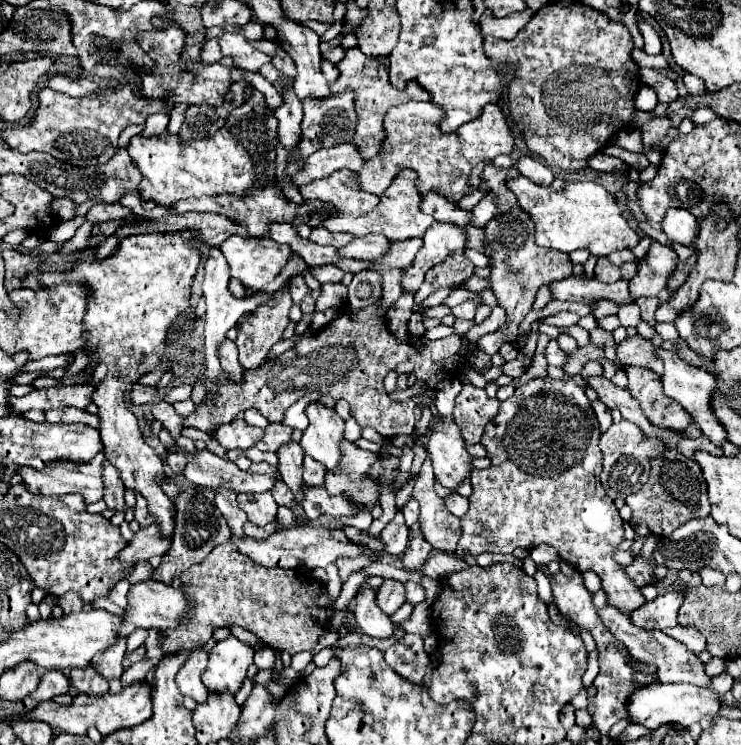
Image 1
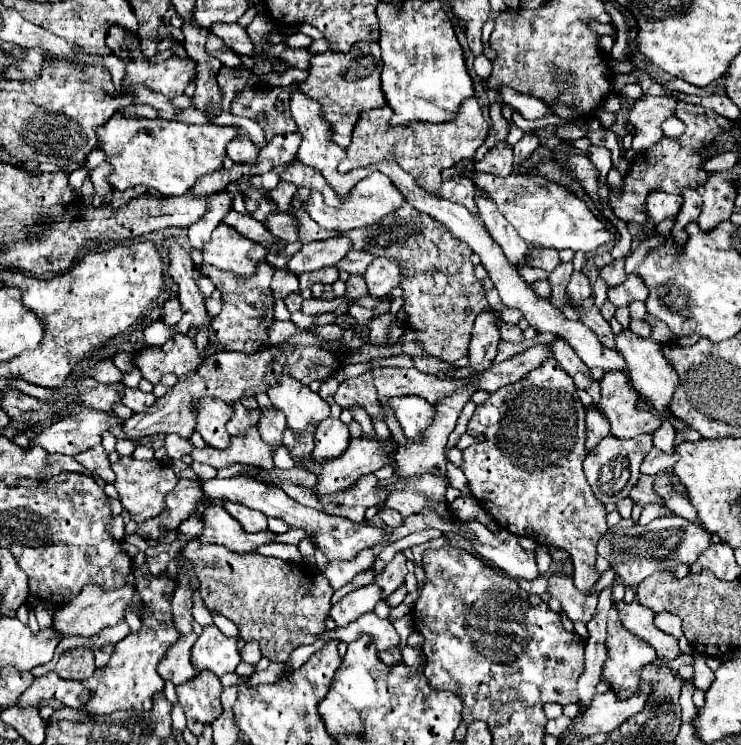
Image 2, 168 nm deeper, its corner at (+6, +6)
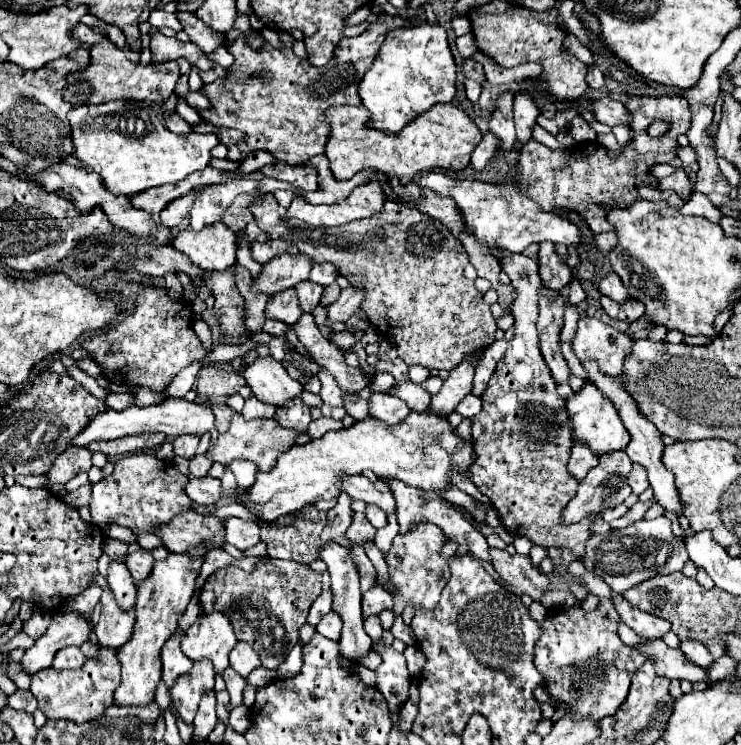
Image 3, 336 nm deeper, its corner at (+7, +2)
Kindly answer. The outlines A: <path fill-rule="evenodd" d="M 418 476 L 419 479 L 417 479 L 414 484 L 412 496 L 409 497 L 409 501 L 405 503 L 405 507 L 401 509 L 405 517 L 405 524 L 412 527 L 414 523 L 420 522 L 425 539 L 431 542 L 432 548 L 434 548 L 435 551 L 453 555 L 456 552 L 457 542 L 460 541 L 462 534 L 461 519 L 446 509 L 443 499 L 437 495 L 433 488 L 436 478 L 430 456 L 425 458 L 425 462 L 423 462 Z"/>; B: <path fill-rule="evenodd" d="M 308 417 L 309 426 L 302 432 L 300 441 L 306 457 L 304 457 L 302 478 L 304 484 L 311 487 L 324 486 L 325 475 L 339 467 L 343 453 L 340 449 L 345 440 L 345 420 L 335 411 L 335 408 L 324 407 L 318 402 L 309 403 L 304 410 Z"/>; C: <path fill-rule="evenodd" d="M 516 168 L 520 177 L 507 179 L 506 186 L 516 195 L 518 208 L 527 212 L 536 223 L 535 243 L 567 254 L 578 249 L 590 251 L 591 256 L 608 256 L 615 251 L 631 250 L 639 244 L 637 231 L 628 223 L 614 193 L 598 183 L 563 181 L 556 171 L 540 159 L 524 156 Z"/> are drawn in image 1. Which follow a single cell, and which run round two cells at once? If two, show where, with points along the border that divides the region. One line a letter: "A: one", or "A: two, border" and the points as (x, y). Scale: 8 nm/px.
A: two, border (411, 496), (418, 503), (418, 521)
B: two, border (306, 456), (312, 456), (328, 471)
C: two, border (520, 175), (522, 174), (539, 184), (549, 184), (558, 176)

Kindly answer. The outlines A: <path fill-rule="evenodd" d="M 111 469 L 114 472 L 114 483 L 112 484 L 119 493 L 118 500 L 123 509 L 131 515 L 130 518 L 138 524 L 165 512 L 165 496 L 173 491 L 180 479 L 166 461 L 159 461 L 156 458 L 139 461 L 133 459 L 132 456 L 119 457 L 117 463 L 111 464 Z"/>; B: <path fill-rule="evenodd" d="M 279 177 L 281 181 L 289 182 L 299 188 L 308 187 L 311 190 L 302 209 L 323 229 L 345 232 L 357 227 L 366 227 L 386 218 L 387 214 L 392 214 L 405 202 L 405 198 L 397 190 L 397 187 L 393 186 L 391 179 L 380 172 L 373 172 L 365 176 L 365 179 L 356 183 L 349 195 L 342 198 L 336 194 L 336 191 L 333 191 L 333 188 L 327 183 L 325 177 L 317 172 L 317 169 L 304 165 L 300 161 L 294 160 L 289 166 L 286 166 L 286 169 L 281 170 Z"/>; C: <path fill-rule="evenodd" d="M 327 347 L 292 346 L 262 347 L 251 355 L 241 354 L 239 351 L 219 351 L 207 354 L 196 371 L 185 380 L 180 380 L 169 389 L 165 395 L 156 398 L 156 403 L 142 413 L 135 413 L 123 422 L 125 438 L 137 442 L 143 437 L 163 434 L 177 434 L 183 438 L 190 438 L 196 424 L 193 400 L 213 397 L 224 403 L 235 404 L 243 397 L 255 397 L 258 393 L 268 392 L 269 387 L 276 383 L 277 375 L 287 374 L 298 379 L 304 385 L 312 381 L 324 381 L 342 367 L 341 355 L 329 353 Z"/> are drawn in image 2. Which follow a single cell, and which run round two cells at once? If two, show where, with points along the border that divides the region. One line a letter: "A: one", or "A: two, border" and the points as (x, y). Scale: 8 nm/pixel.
A: one
B: two, border (311, 190), (318, 190), (322, 194), (323, 200), (329, 206), (339, 205), (342, 198)
C: one

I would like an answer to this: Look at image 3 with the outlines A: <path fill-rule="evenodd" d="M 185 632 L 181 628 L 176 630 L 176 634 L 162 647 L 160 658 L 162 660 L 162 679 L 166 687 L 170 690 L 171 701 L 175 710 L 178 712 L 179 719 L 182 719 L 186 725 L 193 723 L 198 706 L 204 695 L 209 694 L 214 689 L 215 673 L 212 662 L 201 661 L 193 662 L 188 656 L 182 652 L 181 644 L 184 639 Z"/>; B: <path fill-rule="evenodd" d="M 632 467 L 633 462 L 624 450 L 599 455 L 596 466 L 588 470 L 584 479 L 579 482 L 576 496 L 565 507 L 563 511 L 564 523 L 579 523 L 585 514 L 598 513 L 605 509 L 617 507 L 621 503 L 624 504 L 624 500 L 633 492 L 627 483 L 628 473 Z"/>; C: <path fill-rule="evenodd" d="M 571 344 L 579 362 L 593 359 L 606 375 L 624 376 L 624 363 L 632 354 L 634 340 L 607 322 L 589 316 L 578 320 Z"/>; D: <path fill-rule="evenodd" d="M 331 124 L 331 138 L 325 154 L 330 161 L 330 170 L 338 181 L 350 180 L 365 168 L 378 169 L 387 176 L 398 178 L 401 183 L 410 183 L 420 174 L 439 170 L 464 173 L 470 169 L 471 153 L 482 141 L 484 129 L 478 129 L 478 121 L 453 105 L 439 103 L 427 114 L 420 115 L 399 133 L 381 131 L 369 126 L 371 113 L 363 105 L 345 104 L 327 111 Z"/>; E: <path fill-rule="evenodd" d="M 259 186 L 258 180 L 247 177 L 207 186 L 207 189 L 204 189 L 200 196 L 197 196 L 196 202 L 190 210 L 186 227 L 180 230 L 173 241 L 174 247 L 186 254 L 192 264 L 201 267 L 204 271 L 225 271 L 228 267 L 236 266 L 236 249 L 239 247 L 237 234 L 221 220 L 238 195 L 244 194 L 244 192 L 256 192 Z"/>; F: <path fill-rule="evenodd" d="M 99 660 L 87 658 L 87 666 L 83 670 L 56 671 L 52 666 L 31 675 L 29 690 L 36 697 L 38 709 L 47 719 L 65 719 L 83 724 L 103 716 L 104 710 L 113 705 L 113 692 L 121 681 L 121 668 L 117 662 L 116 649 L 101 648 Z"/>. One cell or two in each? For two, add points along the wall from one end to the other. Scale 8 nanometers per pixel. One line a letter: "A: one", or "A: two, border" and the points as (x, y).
A: two, border (193, 662), (191, 669), (182, 674), (170, 688)
B: one
C: one
D: one
E: two, border (220, 222), (216, 221), (207, 224), (198, 231), (194, 231), (187, 225)
F: one

